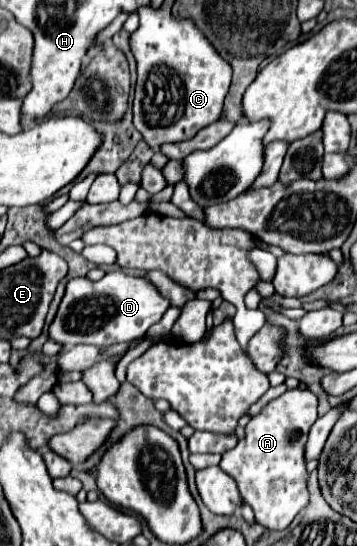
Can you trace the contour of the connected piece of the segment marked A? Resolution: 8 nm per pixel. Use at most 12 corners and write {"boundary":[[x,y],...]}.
{"boundary":[[286,390],[220,468],[256,522],[308,504],[304,444],[318,398]]}

